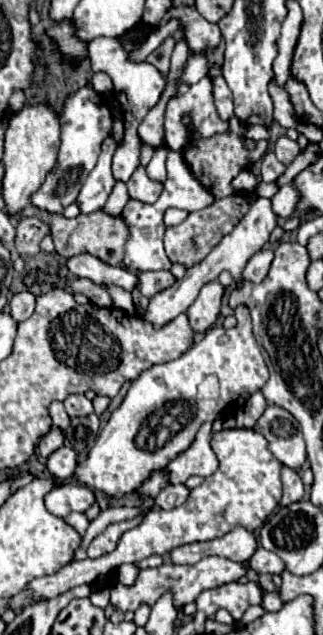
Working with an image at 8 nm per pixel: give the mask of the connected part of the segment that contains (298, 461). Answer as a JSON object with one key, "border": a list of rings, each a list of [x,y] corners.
{"border":[[[270,404],[258,418],[254,430],[268,440],[268,450],[284,466],[290,466],[294,470],[302,468],[306,462],[306,444],[300,432],[300,424],[296,424],[296,418],[290,412],[284,412],[284,408]]]}

